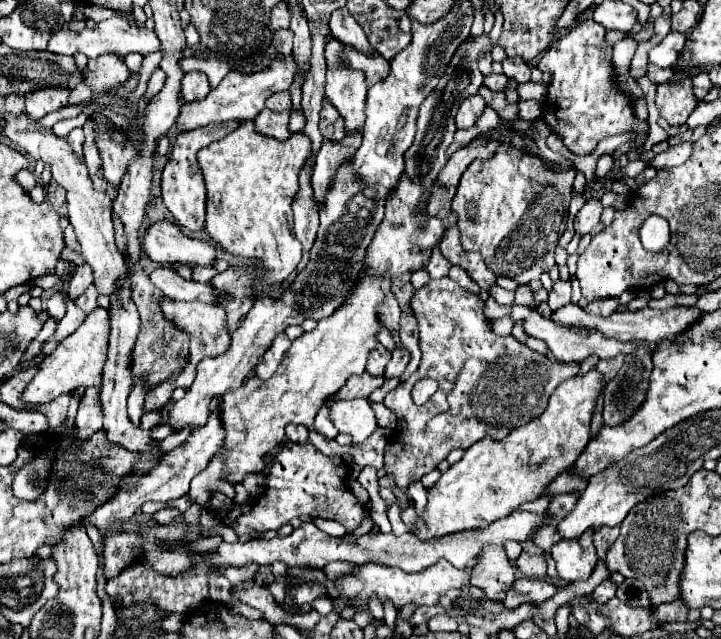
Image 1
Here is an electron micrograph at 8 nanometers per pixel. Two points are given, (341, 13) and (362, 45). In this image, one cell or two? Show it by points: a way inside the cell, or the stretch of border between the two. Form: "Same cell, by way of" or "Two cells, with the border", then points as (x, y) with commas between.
Same cell, by way of (339, 30)

